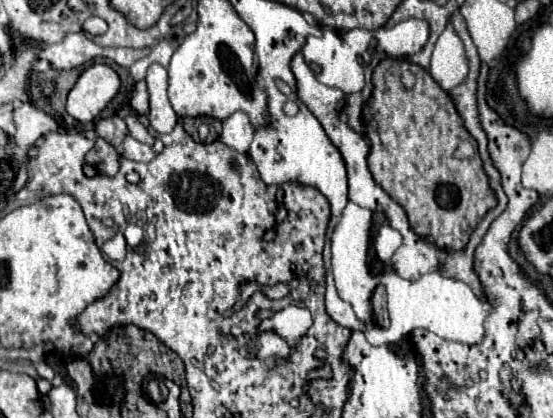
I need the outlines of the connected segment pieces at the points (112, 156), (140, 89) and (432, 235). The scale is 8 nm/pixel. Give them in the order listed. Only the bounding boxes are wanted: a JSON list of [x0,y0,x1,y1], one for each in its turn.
[[86,138,120,176],[130,82,150,116],[366,58,498,252]]

